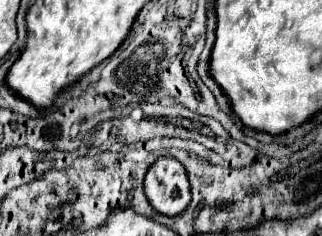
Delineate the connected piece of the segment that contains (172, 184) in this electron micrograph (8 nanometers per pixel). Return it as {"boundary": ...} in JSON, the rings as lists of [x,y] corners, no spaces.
{"boundary":[[[159,157],[145,175],[145,195],[155,211],[163,215],[181,213],[189,201],[189,181],[183,165],[173,157]]]}

